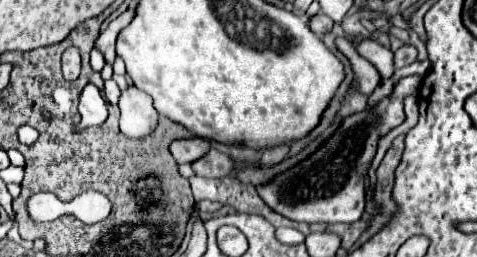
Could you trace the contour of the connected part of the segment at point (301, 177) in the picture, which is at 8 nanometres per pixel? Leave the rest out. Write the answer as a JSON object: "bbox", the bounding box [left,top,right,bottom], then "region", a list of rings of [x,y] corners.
{"bbox":[258,76,420,222],"region":[[[420,76],[402,78],[392,96],[384,98],[376,108],[362,110],[344,120],[340,130],[322,146],[312,158],[302,162],[300,166],[284,172],[274,182],[266,186],[258,186],[260,198],[278,214],[298,220],[298,222],[356,222],[364,214],[364,194],[360,188],[360,164],[370,164],[378,138],[388,134],[392,128],[400,126],[406,120],[402,98],[408,94],[416,94],[420,90]]]}

